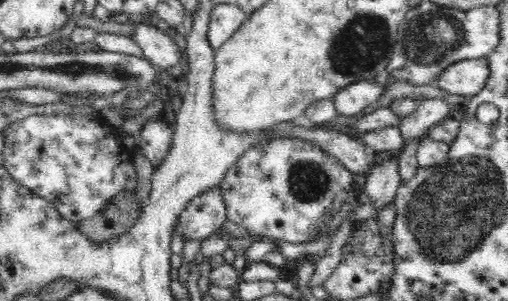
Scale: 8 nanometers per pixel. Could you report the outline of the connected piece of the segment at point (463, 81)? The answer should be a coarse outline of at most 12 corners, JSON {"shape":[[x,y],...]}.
{"shape":[[489,58],[447,65],[436,85],[469,99],[485,87]]}

